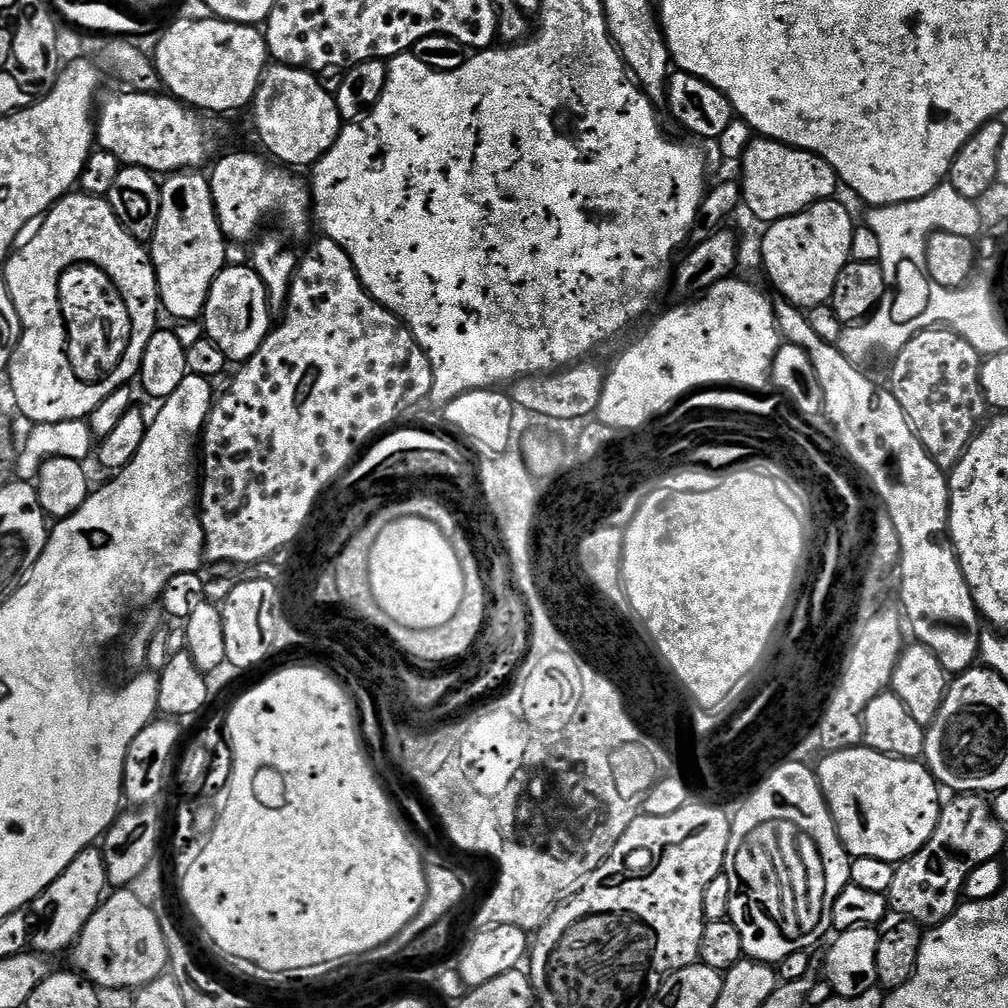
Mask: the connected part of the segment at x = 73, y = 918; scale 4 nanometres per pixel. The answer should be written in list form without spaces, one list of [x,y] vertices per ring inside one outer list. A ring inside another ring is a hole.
[[[96,846],[82,850],[82,854],[78,854],[78,858],[70,862],[70,866],[66,866],[63,874],[54,878],[54,882],[50,882],[46,890],[42,890],[40,897],[32,901],[30,908],[34,913],[34,927],[31,947],[40,954],[60,952],[63,948],[71,949],[79,941],[86,922],[90,922],[90,918],[98,910],[108,887],[103,851]]]

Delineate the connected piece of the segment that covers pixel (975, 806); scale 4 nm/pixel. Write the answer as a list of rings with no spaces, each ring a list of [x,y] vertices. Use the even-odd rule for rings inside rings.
[[[956,794],[951,799],[949,804],[947,801],[941,807],[938,826],[934,830],[930,842],[926,842],[926,846],[922,846],[922,850],[918,850],[918,854],[901,860],[899,864],[895,865],[894,882],[890,882],[890,890],[886,894],[891,911],[897,912],[895,914],[897,917],[912,920],[924,930],[937,928],[942,922],[946,922],[952,917],[952,913],[958,907],[958,901],[961,899],[964,883],[969,874],[978,866],[982,866],[982,862],[997,859],[1001,855],[999,852],[1004,848],[1005,825],[996,819],[996,813],[993,812],[991,803],[983,795]]]

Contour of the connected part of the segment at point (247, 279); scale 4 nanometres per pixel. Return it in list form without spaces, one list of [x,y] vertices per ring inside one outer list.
[[[233,264],[220,271],[206,298],[203,324],[207,339],[216,343],[229,362],[243,362],[256,353],[274,327],[274,314],[268,308],[268,288],[253,268]]]

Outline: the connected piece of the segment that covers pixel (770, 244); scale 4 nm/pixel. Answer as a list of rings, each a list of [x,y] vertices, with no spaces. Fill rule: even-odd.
[[[836,198],[820,200],[804,212],[775,220],[763,229],[765,232],[764,241],[760,244],[760,256],[764,259],[764,268],[773,286],[780,291],[779,295],[801,310],[811,310],[829,303],[834,294],[834,282],[838,282],[838,274],[842,274],[844,267],[852,260],[851,244],[857,225],[852,222],[847,206],[838,201]]]

